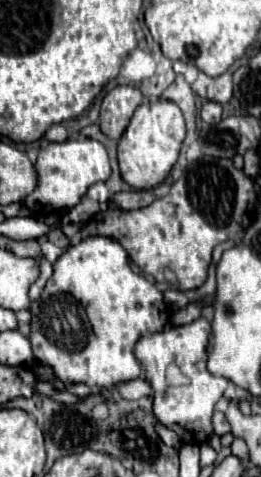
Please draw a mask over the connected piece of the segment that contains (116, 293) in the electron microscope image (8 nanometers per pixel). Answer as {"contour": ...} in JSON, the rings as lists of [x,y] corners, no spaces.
{"contour":[[[91,236],[65,250],[65,254],[53,264],[53,276],[49,278],[37,310],[33,310],[31,334],[29,342],[33,346],[33,354],[37,362],[43,366],[51,366],[55,376],[71,384],[87,384],[99,388],[113,388],[121,382],[129,382],[141,376],[141,364],[133,354],[135,342],[143,334],[161,332],[169,324],[167,304],[163,302],[163,294],[155,288],[149,278],[135,272],[129,266],[129,256],[125,248],[113,240],[103,236]]]}

